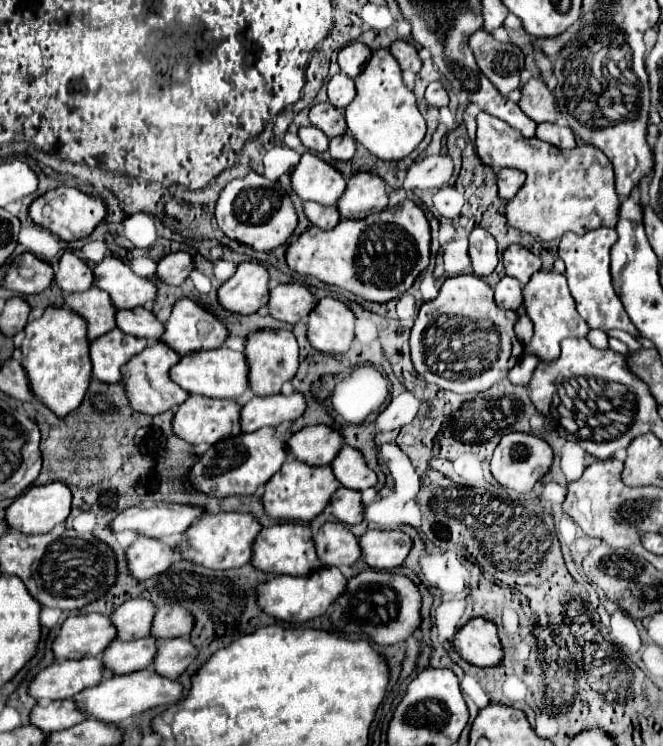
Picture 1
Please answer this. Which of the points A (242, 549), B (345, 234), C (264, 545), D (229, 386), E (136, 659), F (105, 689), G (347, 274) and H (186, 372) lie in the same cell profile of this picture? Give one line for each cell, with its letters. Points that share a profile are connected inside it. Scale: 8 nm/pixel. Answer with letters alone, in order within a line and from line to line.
A
B G
C
D H
E
F

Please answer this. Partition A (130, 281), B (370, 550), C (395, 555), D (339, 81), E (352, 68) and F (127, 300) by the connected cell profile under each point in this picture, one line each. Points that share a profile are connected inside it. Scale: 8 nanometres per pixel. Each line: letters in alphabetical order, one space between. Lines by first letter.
A F
B C
D
E

